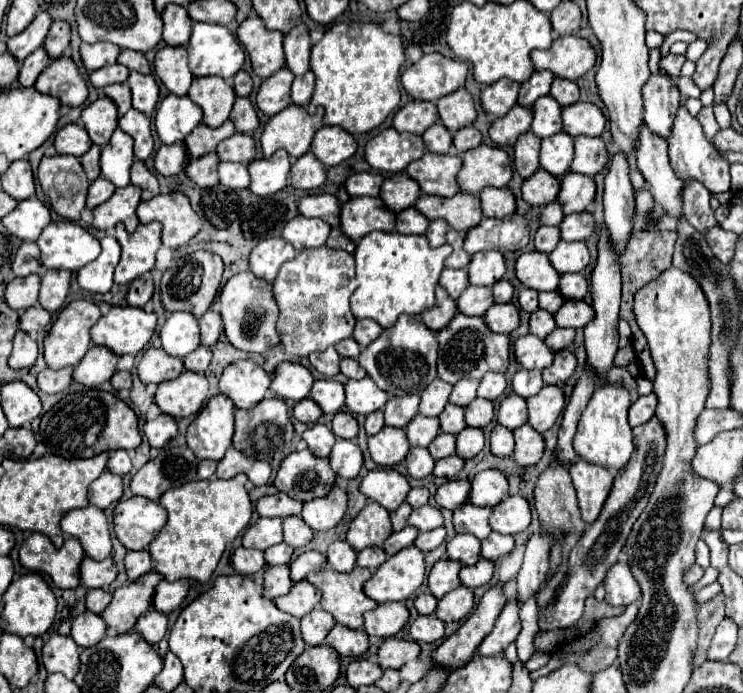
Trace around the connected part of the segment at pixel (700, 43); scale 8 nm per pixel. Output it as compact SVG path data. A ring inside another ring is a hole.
M694 40L690 46L688 46L688 52L686 52L686 58L690 58L690 60L698 60L702 54L704 54L704 50L706 50L706 42L704 40Z

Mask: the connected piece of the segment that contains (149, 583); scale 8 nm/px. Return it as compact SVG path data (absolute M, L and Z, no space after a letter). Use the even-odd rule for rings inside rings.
M148 572L136 582L128 582L120 586L112 594L112 602L108 608L100 614L106 626L118 630L118 634L124 634L134 628L136 620L152 606L152 596L156 584L162 580L158 572Z

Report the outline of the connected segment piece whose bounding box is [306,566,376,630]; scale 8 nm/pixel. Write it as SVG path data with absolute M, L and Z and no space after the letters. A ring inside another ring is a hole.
M356 566L352 572L346 574L336 570L312 572L312 576L306 576L306 580L322 592L320 606L334 616L336 624L358 630L364 622L362 614L376 608L376 602L368 598L362 590L364 582L370 576L372 574L368 568Z

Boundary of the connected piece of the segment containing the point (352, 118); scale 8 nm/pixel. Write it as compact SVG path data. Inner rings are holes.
M338 22L312 46L310 70L316 76L316 90L310 104L324 106L324 126L342 126L350 134L370 132L398 108L402 64L400 36L382 32L378 24Z

